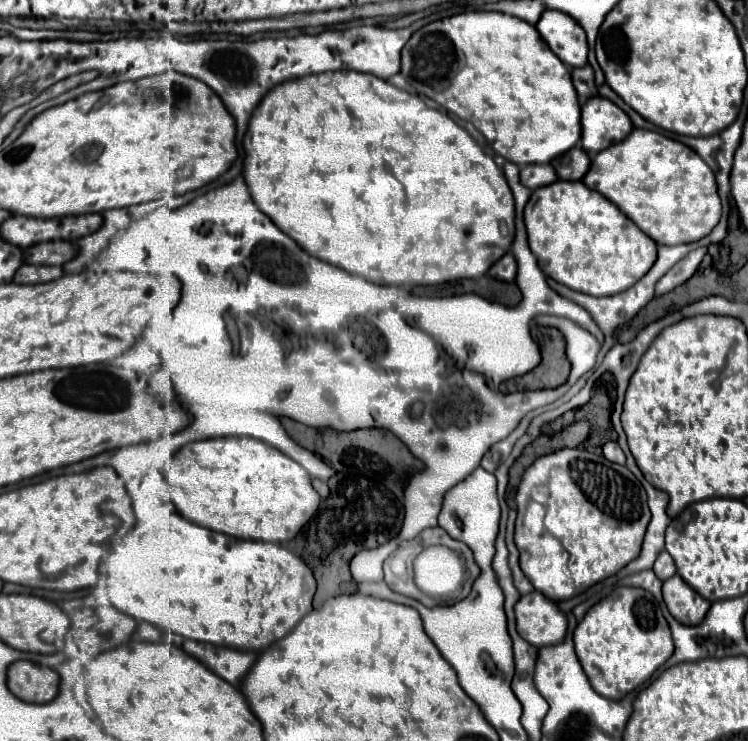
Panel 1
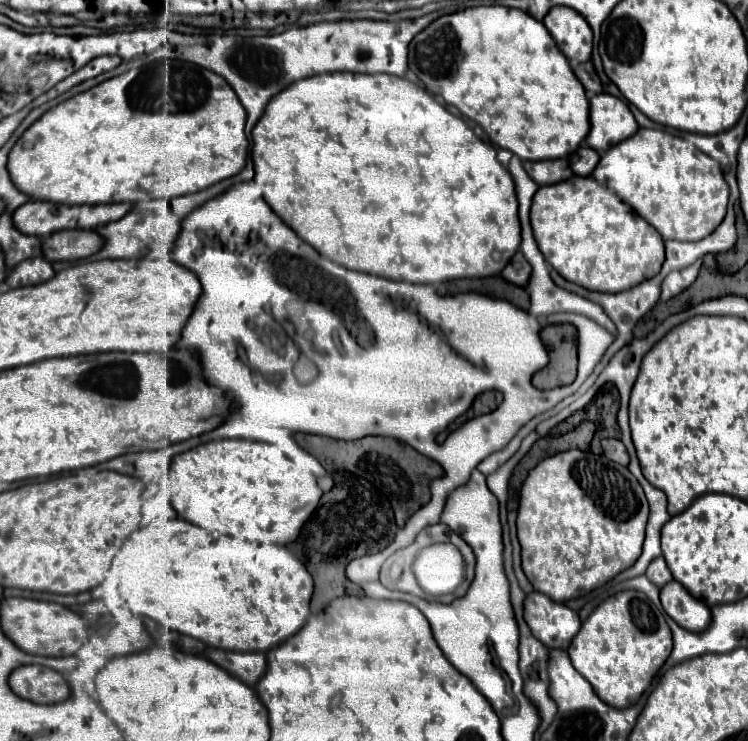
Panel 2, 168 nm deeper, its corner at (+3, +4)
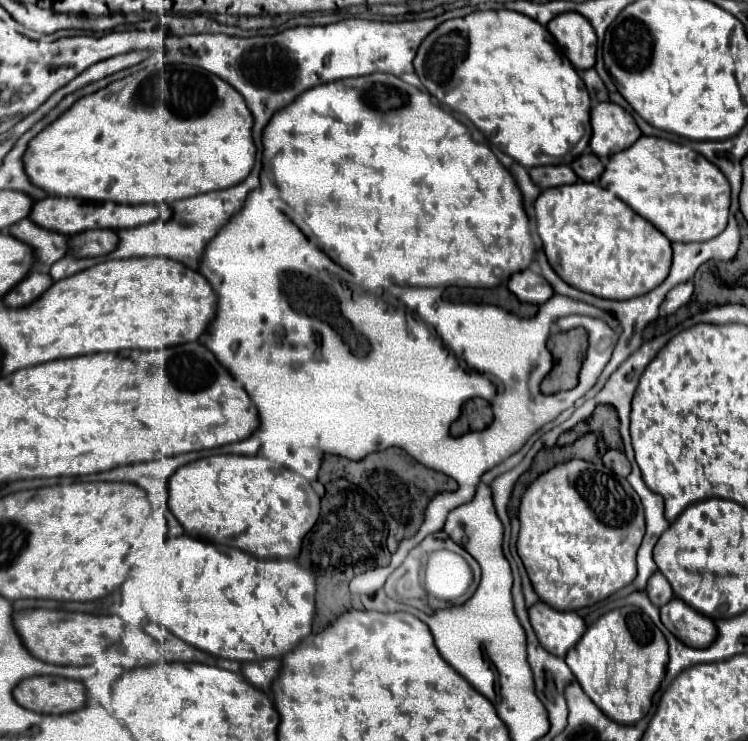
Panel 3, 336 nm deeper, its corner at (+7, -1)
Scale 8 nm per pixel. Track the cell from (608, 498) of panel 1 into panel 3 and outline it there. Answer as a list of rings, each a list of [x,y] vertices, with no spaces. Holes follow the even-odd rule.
[[[572,459],[540,475],[520,503],[518,555],[538,597],[558,611],[576,611],[594,605],[636,577],[636,551],[644,537],[644,509],[630,483],[602,463]]]

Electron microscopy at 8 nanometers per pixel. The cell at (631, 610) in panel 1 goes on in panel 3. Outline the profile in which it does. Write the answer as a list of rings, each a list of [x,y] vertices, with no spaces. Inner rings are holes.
[[[622,607],[602,615],[594,625],[586,629],[582,639],[568,651],[566,663],[572,669],[576,681],[584,693],[596,703],[596,707],[616,723],[634,725],[648,715],[652,707],[652,697],[658,691],[668,665],[668,645],[662,631],[652,623],[652,619],[642,613],[638,607]]]

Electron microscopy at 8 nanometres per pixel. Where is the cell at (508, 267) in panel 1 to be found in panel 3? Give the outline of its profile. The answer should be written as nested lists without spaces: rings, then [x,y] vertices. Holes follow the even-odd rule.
[[[526,269],[526,273],[516,273],[514,277],[510,277],[508,289],[520,301],[534,303],[534,305],[542,305],[554,295],[554,289],[550,287],[550,283],[542,275],[534,273],[530,269]]]

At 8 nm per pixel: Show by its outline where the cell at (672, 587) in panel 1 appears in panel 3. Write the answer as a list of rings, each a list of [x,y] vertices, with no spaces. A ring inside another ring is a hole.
[[[672,599],[666,607],[662,607],[660,617],[674,637],[694,649],[706,649],[718,635],[714,619],[690,609],[690,605],[678,599]]]

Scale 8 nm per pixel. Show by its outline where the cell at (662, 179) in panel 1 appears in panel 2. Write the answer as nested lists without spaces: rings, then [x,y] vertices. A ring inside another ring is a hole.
[[[640,128],[634,136],[622,140],[600,156],[592,178],[610,188],[622,202],[632,206],[664,240],[700,240],[706,238],[726,216],[728,184],[722,178],[720,164],[694,148],[694,144],[664,130]]]

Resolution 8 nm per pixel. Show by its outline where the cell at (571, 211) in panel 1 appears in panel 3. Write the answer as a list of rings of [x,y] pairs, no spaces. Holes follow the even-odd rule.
[[[578,181],[574,185],[562,185],[546,189],[534,203],[538,235],[544,243],[544,253],[552,269],[572,287],[584,293],[598,295],[602,299],[632,299],[646,295],[658,287],[670,273],[672,265],[672,243],[660,233],[650,221],[634,213],[624,201],[620,201],[610,191],[602,189],[598,183]]]

